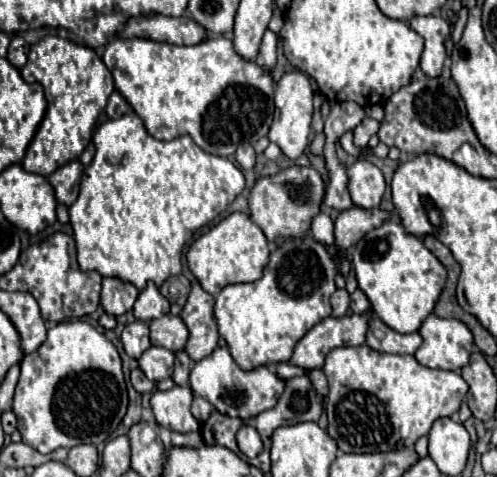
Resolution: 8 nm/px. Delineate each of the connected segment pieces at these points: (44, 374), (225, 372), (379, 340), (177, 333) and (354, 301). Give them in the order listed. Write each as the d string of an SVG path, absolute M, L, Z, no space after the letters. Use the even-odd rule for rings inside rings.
M59 322L47 332L47 340L31 354L25 354L21 362L21 376L15 388L13 412L17 416L17 430L23 442L41 454L49 454L57 448L73 448L77 444L105 442L119 426L127 410L127 388L121 370L121 358L117 348L101 332L87 322Z
M217 348L213 354L199 360L191 370L191 390L197 396L209 400L215 406L215 410L231 418L239 416L243 420L251 420L263 410L273 408L283 392L283 386L285 382L279 380L273 372L269 372L265 366L241 370L231 358L231 352L227 348Z
M371 316L365 338L365 344L369 348L389 354L415 354L415 350L421 346L421 336L417 332L399 334L391 330L387 324L383 324L377 316Z
M165 314L157 320L151 320L149 330L151 330L151 344L163 346L171 352L183 350L187 336L189 336L183 320L179 316L171 316L171 314Z
M359 288L351 294L351 310L353 310L355 314L365 314L365 312L371 310L371 304L369 304L367 296L365 296Z

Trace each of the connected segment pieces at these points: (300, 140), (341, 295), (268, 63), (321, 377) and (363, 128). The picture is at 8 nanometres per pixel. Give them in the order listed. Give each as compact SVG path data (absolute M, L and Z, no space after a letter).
M299 70L285 72L275 88L275 108L279 114L275 116L275 120L271 124L269 140L273 144L277 144L287 158L297 160L305 152L305 148L309 146L309 134L311 134L313 90L311 90L309 76L303 76L303 72L299 72Z
M337 290L331 296L331 306L333 306L331 316L345 316L347 310L349 310L349 294L347 294L347 290Z
M267 29L261 42L261 54L257 56L257 64L269 72L275 70L277 64L277 43L278 36L271 30Z
M311 370L311 372L309 372L309 378L311 378L315 390L317 390L321 396L327 396L327 378L325 378L325 374L323 374L321 370Z
M365 118L365 120L353 130L353 134L355 134L355 138L353 138L355 146L359 146L359 148L367 146L367 142L371 140L371 136L377 134L377 130L379 130L379 122L373 120L373 118Z

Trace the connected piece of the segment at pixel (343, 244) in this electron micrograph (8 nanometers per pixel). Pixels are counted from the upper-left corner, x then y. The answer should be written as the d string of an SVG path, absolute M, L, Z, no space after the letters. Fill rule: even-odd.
M353 206L349 210L339 212L337 220L335 220L335 246L329 246L329 252L335 256L335 250L347 250L351 244L355 244L357 240L361 240L361 236L365 236L365 232L381 226L383 222L391 220L393 214L383 210L383 208L359 208Z

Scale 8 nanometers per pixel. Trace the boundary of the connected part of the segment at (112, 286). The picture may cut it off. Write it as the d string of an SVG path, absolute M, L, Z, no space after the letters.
M103 278L103 290L101 290L101 306L105 308L107 314L121 316L129 312L139 296L139 290L123 282L119 278Z

